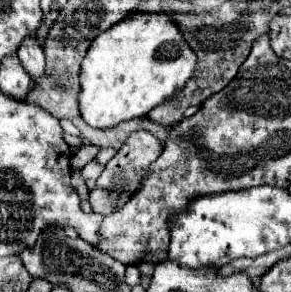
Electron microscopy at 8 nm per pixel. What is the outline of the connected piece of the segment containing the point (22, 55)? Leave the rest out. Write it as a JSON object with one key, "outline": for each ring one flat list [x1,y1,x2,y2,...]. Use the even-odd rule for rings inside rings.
{"outline":[[30,38,30,42,24,42,20,46,18,58,20,58,20,64,24,66,24,70,30,74,34,84,44,78,44,50,40,48,40,44,34,38]]}

